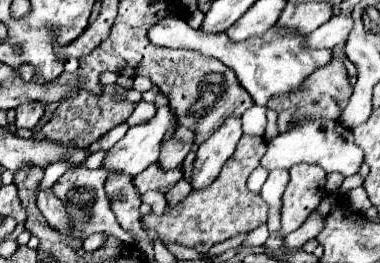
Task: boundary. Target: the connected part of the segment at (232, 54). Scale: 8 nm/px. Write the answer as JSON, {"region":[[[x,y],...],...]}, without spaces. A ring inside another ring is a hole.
{"region":[[[163,18],[149,30],[149,40],[157,46],[167,48],[191,48],[203,56],[211,56],[225,66],[229,66],[241,86],[249,92],[255,104],[265,106],[267,100],[275,94],[297,90],[303,80],[317,68],[323,68],[333,60],[331,50],[311,50],[305,46],[305,36],[295,36],[295,32],[277,30],[275,26],[265,32],[261,38],[247,38],[243,42],[229,42],[227,34],[205,34],[201,30],[193,30],[181,18]]]}

